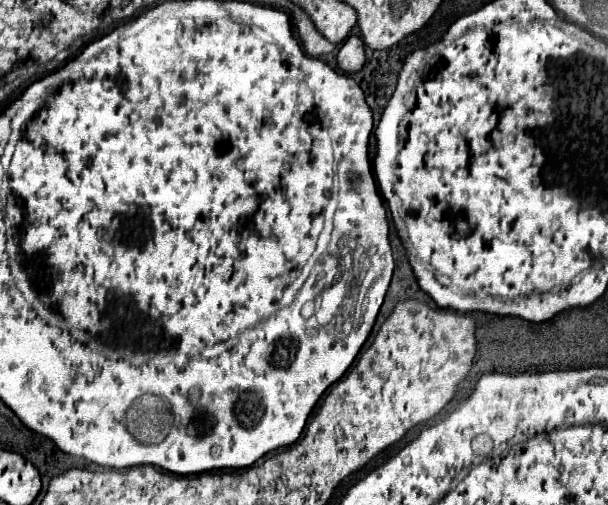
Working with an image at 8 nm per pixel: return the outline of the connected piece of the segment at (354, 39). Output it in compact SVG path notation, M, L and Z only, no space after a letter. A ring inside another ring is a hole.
M350 36L338 52L338 68L346 74L354 74L364 66L364 42L358 36Z

